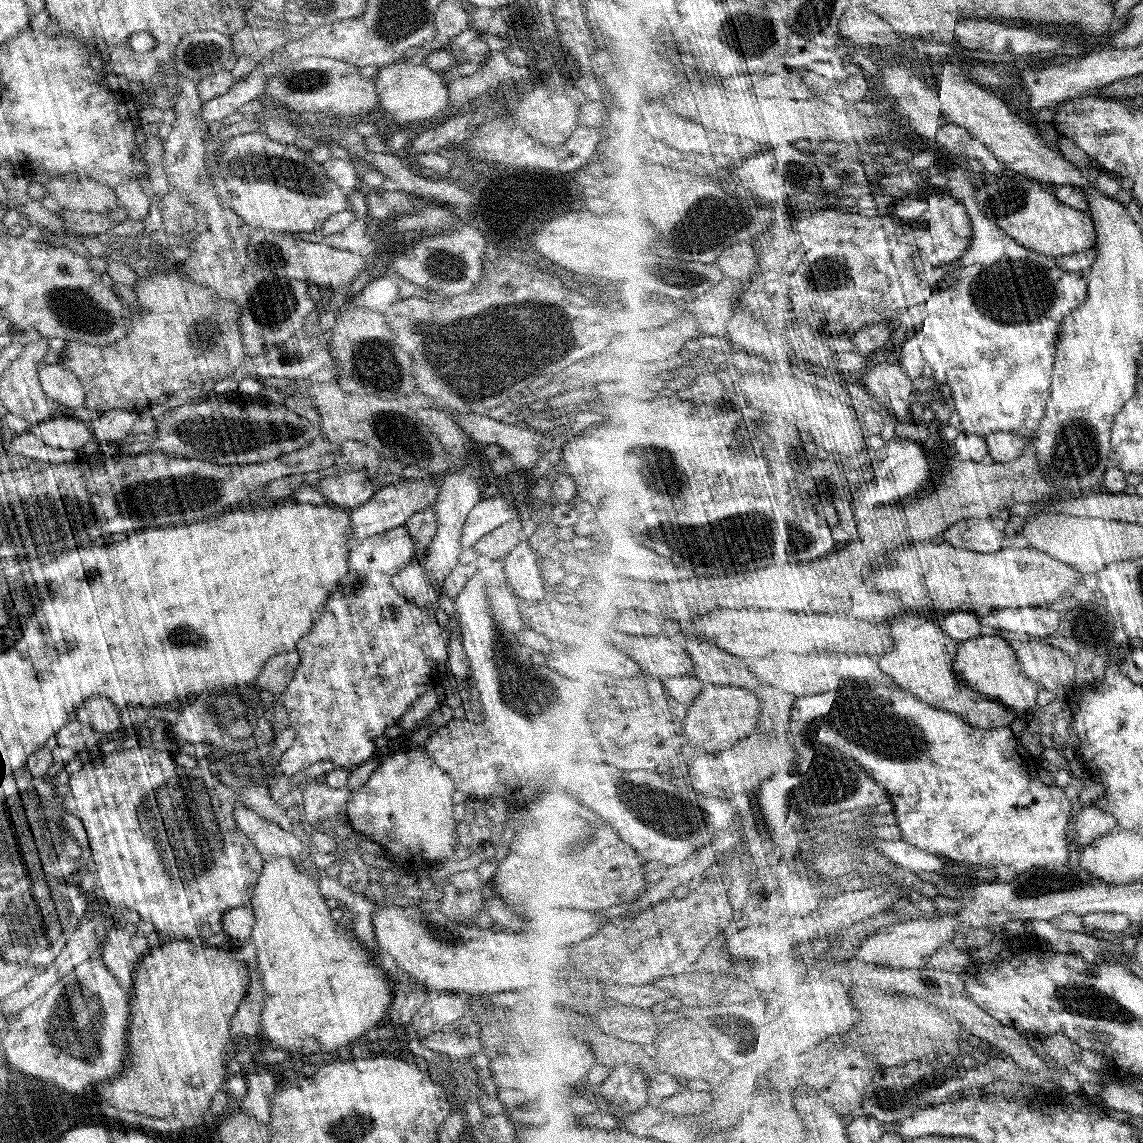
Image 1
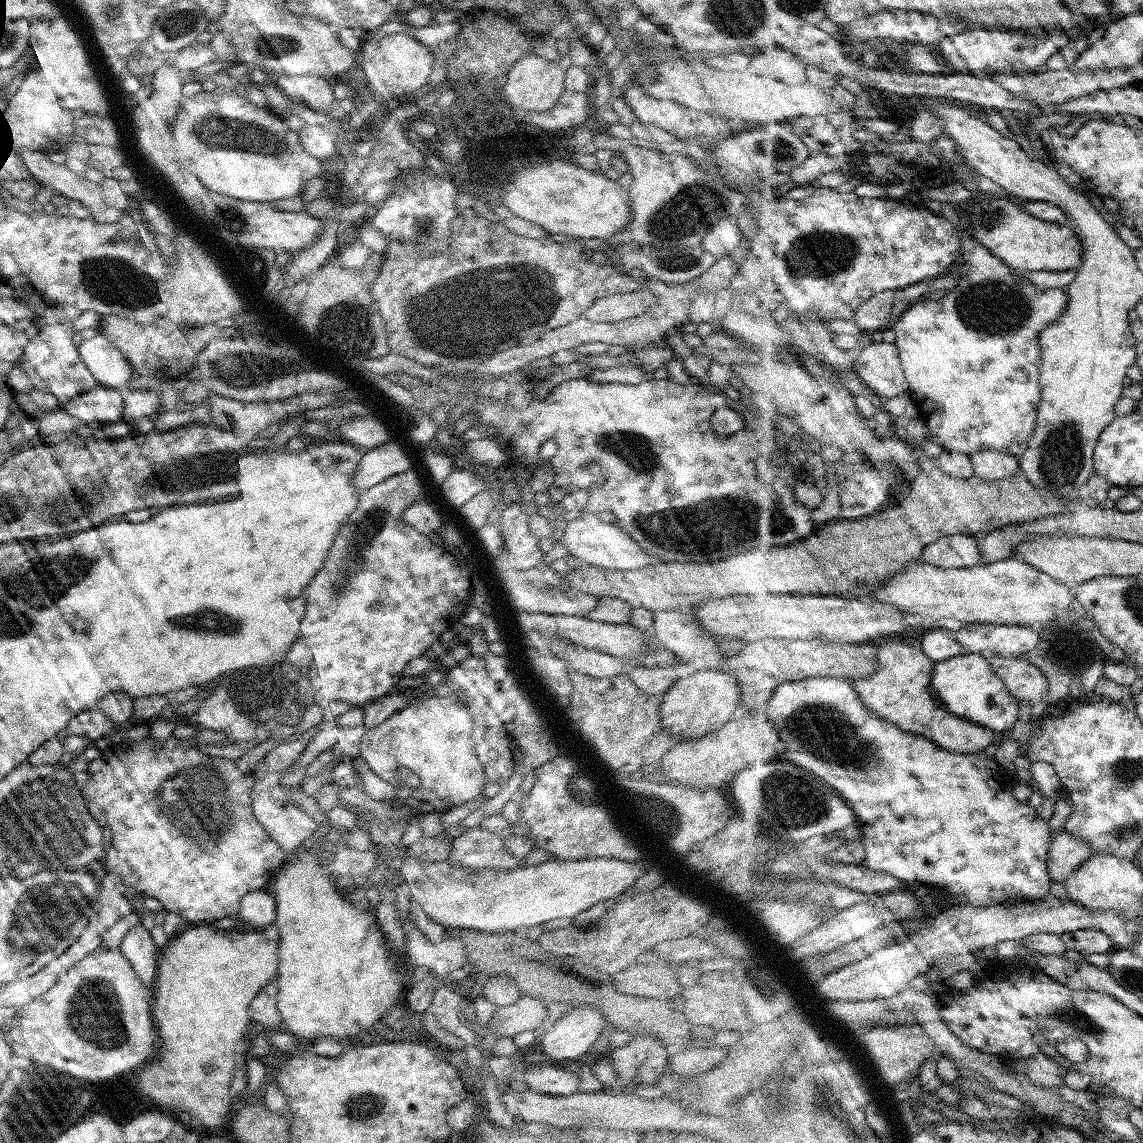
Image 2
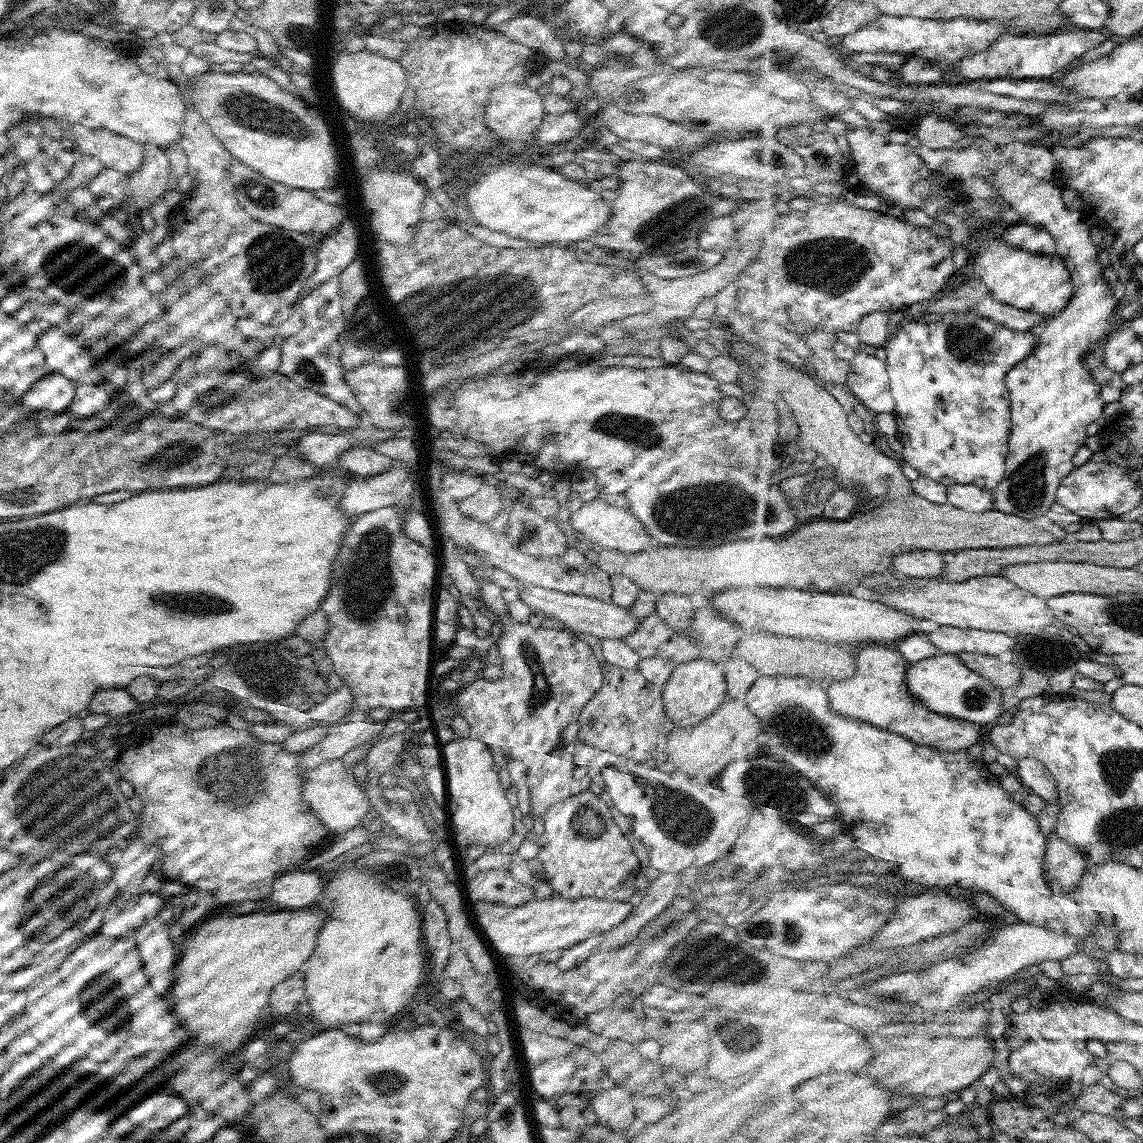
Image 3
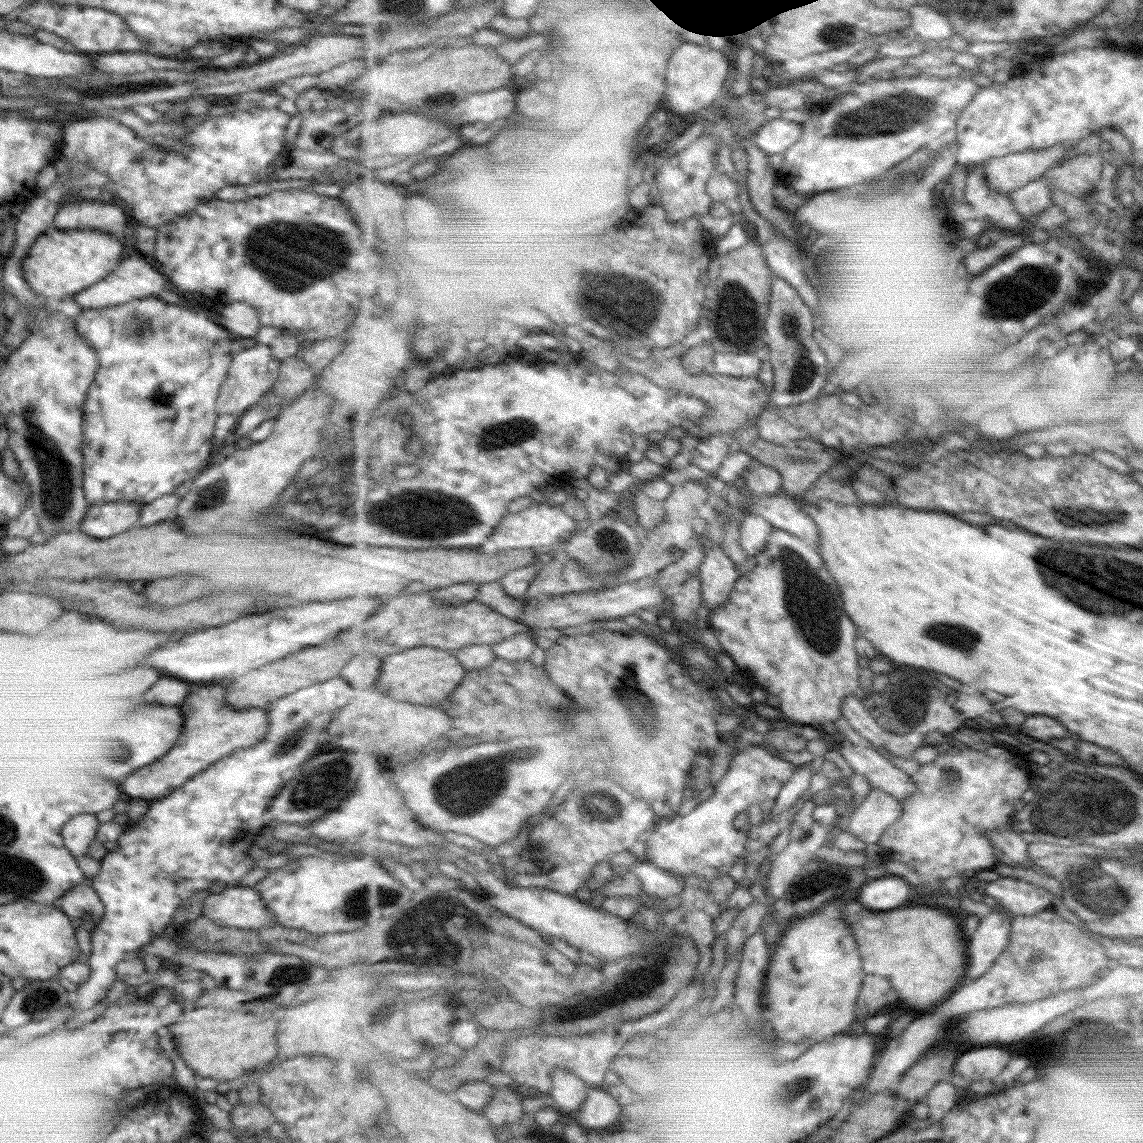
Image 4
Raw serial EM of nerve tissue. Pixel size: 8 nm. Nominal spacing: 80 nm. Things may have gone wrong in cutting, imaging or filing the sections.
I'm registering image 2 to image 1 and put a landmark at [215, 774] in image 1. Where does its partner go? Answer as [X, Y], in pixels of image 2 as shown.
[235, 756]

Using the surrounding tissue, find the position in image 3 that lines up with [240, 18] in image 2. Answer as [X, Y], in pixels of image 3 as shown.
[274, 6]

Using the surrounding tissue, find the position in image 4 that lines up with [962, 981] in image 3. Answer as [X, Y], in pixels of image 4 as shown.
[227, 968]

